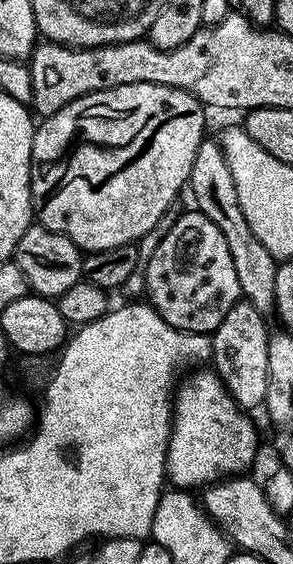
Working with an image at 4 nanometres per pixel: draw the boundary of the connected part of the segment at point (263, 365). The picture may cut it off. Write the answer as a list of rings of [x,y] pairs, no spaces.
[[[238,302],[227,310],[227,318],[211,334],[213,354],[212,371],[216,372],[225,384],[231,398],[243,410],[260,409],[267,398],[267,342],[271,331],[266,317],[255,306]]]

